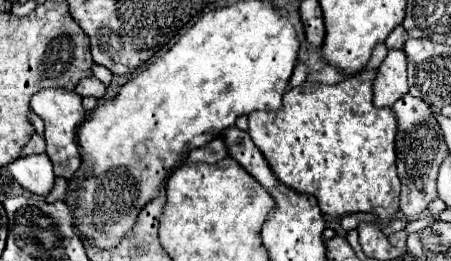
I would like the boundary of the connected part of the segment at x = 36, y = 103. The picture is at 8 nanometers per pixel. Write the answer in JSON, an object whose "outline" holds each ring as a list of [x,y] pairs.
{"outline":[[[44,88],[32,96],[32,110],[44,120],[46,124],[46,154],[52,160],[54,174],[70,180],[74,172],[78,170],[80,160],[80,148],[76,140],[78,126],[84,122],[84,108],[82,108],[82,96],[76,92],[68,92],[64,88]]]}

